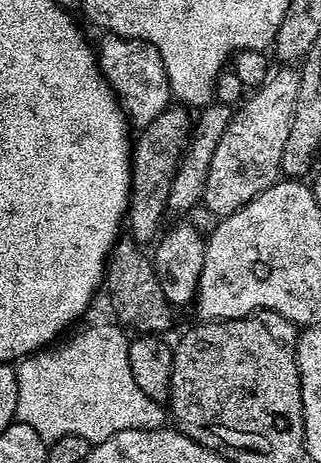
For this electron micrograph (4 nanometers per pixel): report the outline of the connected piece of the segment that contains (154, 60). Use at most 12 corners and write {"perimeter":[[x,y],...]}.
{"perimeter":[[108,32],[99,69],[136,129],[173,100],[157,48]]}

